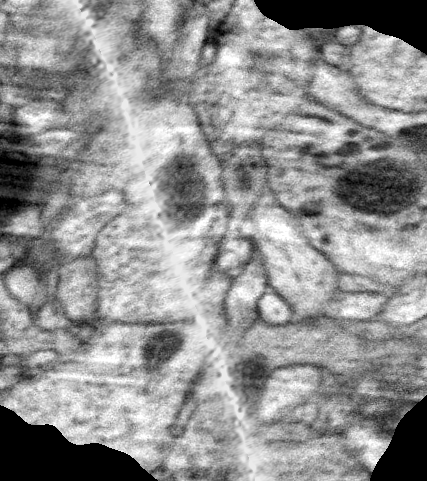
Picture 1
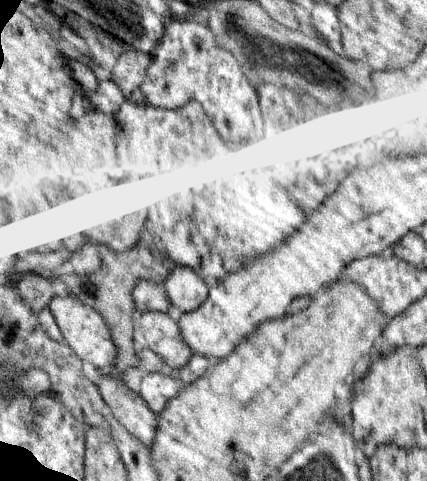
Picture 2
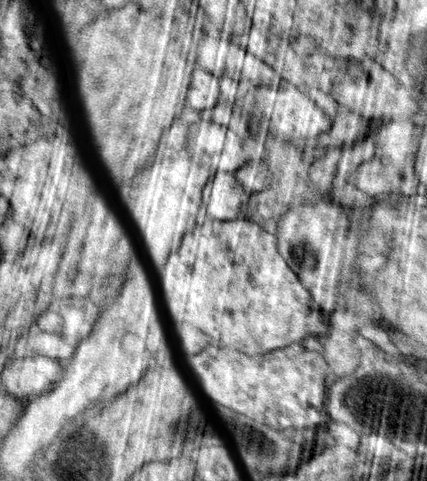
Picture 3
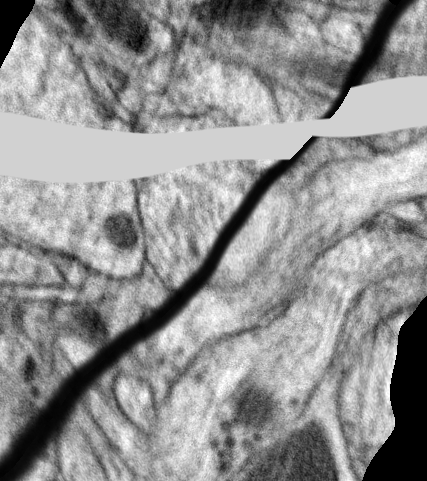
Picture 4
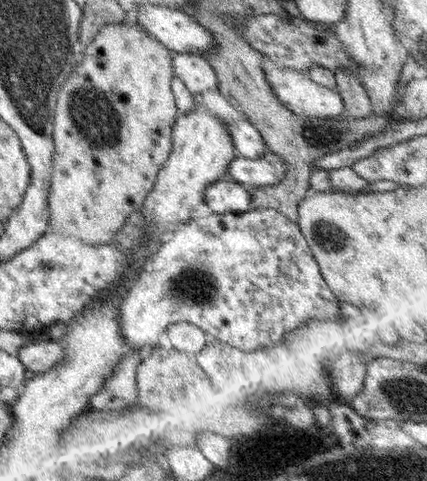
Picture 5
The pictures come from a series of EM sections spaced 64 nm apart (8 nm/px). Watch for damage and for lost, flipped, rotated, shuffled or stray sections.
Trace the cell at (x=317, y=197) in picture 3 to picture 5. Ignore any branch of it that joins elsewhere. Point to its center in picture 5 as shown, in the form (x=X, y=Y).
(x=243, y=84)

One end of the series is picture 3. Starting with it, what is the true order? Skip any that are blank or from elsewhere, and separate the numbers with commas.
3, 2, 4, 5, 1

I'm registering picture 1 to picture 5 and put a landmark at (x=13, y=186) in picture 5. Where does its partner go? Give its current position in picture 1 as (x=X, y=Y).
(x=367, y=86)

